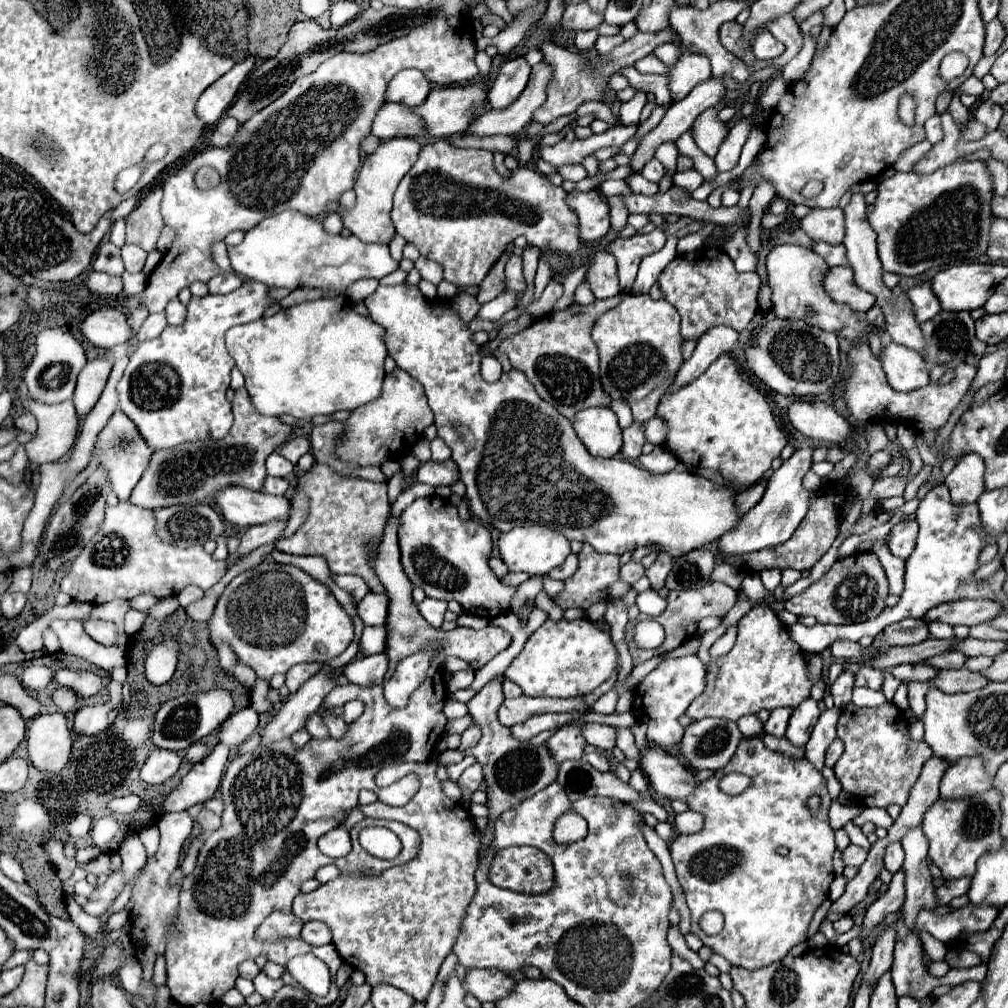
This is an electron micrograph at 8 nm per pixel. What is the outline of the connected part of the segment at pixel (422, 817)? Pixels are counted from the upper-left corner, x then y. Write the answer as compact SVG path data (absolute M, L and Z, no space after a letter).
M433 760L425 764L403 762L403 764L383 768L375 776L377 786L391 786L393 782L413 772L421 780L419 792L405 806L399 806L399 808L393 808L381 802L373 802L369 806L357 806L357 810L361 810L369 818L397 820L415 828L423 838L423 846L417 858L413 858L407 864L395 866L391 870L383 870L377 876L371 876L369 870L341 872L335 880L319 886L317 892L299 894L293 900L293 914L299 916L303 922L309 922L309 920L327 922L327 926L333 930L333 944L337 946L339 956L353 968L361 970L365 974L367 984L397 986L409 992L417 1002L427 1000L437 980L439 968L455 944L455 934L459 934L459 922L463 918L463 910L471 902L477 888L473 874L477 868L479 846L481 846L481 832L477 830L473 816L459 802L453 802L443 794L441 782L435 778L435 770L437 770L437 764Z

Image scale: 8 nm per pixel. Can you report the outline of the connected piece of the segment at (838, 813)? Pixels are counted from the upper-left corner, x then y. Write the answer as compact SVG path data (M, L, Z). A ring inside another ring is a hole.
M833 800L831 810L829 810L829 822L835 830L839 830L839 826L843 826L845 822L857 818L861 814L861 806L859 804L849 804L849 806L841 806L839 800Z

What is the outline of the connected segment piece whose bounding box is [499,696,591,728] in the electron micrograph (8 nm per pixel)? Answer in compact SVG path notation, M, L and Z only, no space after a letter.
M519 696L515 700L505 700L499 708L499 722L507 728L521 724L529 720L535 714L545 714L545 712L589 712L591 708L583 702L583 698L527 698Z

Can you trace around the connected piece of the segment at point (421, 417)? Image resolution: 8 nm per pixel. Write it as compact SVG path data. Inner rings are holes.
M395 368L385 376L383 394L379 400L369 402L367 406L359 406L351 412L351 416L343 422L343 434L335 442L335 454L347 466L383 466L387 460L401 462L407 454L413 452L413 446L423 438L425 428L433 424L431 408L427 406L427 398L423 394L423 386L415 382L405 370Z

